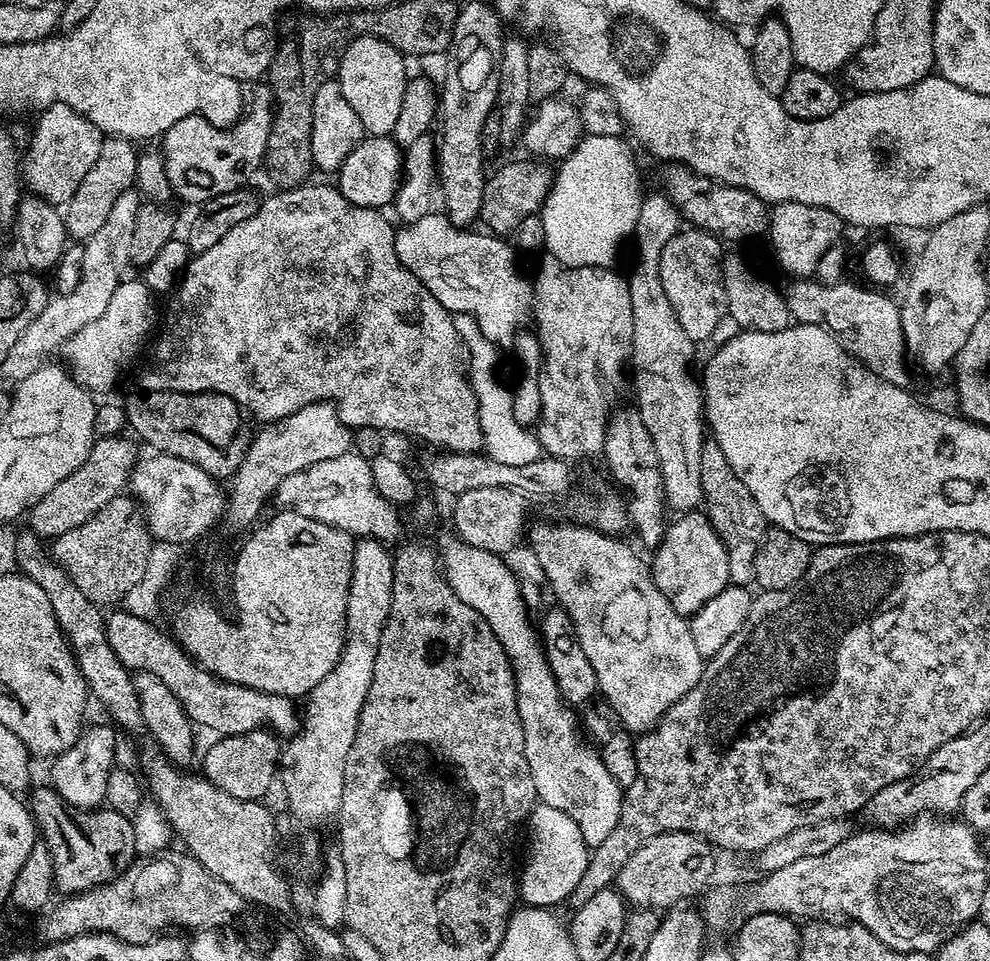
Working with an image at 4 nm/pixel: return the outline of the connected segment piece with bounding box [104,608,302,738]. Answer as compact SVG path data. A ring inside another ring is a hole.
M115 609L105 619L104 629L111 649L129 670L154 674L181 702L187 716L197 727L208 728L218 736L237 736L256 729L268 729L280 738L291 738L302 727L298 708L287 696L250 690L249 687L227 683L199 667L190 655L169 634L156 628L153 621Z

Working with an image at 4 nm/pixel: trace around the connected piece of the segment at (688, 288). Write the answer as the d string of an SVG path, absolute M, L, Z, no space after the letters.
M685 227L666 246L662 246L658 274L662 290L676 318L678 326L686 330L686 338L694 342L708 340L720 323L725 323L728 307L722 275L721 241L700 228Z

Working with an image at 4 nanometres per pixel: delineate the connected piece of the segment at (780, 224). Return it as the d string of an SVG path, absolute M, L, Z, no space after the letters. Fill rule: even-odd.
M784 200L781 204L771 205L766 236L772 239L772 252L781 270L789 272L792 278L808 278L815 273L822 254L826 254L826 250L830 250L839 241L836 239L840 236L840 228L842 221L838 214L822 206Z

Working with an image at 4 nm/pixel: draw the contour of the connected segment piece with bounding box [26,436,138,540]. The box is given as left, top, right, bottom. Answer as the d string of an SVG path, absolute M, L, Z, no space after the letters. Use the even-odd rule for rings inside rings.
M124 436L97 437L85 462L74 473L64 478L62 482L58 482L46 496L40 498L29 509L26 516L29 531L35 533L41 540L56 539L66 531L76 529L82 522L88 521L90 517L104 509L114 497L121 495L125 491L131 479L132 471L138 463L135 446L125 438Z

